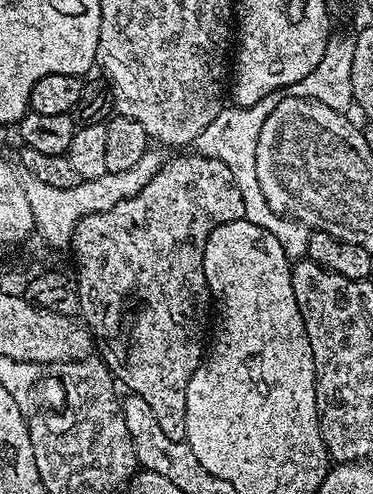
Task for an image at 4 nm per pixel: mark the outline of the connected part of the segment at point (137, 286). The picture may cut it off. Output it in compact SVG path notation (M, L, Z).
M199 154L191 155L176 156L173 160L172 157L165 159L164 165L158 170L158 174L154 174L154 178L150 178L150 182L146 182L146 186L142 186L142 190L138 194L134 194L134 198L118 202L118 206L114 206L105 212L90 214L86 218L82 218L72 232L70 241L70 252L76 255L74 280L78 285L80 294L79 315L88 331L98 341L99 359L108 365L113 377L121 385L124 383L128 387L127 391L131 395L144 399L150 405L150 410L154 410L154 418L158 418L158 426L162 426L166 438L183 441L187 441L188 438L186 434L186 386L190 386L190 378L194 374L194 370L206 355L204 331L208 328L208 308L210 312L210 293L204 273L206 238L210 238L210 234L218 226L222 226L226 222L245 219L246 216L246 194L238 186L234 174L230 174L230 166L226 166L226 162L222 162L218 158Z

